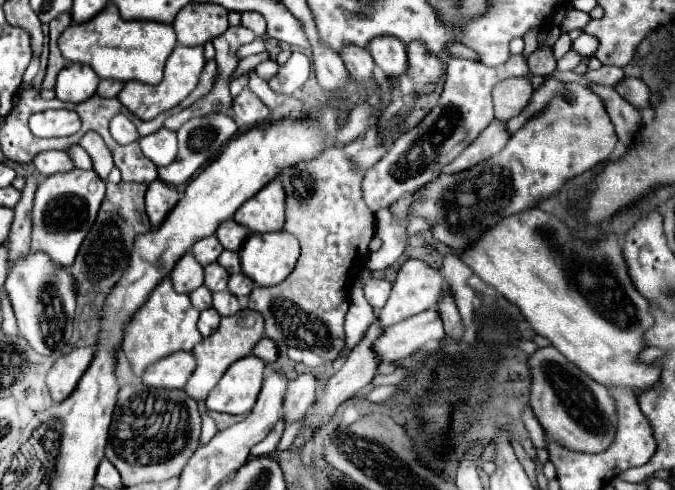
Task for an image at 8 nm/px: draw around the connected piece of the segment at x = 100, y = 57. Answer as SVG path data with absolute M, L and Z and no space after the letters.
M109 4L93 20L71 24L59 36L59 48L67 62L89 64L99 78L111 80L139 80L145 84L159 84L167 56L173 52L177 40L171 24L151 20L123 20L115 4Z

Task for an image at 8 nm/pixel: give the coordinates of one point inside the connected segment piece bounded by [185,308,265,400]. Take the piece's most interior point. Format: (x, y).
(234, 339)

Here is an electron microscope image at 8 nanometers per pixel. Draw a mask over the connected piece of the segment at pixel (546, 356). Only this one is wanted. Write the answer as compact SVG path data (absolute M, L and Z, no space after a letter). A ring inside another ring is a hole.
M553 346L537 350L531 356L529 366L533 372L531 408L547 436L567 450L587 454L605 452L605 448L613 444L617 432L617 408L609 390L581 374L581 370L575 364L569 364Z

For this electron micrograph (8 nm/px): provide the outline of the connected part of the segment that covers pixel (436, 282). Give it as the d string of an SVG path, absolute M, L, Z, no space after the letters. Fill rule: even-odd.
M409 258L399 274L397 274L397 280L393 284L393 290L391 290L391 296L387 300L387 304L379 310L375 310L375 316L379 320L381 326L389 326L389 324L397 324L405 318L411 318L423 310L429 310L429 308L435 308L441 294L445 290L445 278L431 266L427 266L423 260L417 260L417 258Z

